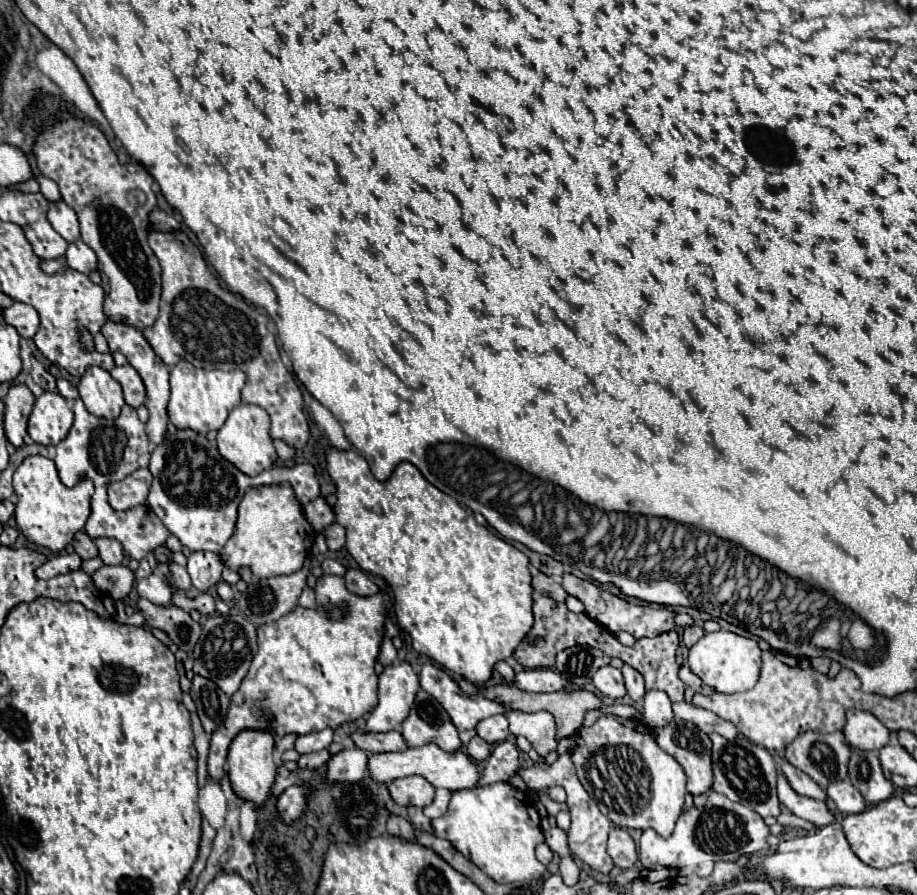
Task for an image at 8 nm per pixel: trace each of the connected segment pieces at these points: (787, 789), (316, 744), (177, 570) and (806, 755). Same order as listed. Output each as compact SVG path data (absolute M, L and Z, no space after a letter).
M779 774L779 778L777 778L777 790L779 790L779 800L781 800L793 814L797 814L799 818L803 818L803 820L815 824L817 828L835 822L835 814L829 810L829 806L827 806L825 802L799 796L799 794L789 786L789 782L783 778L783 774Z
M323 728L319 732L309 732L309 734L297 736L295 750L299 754L307 754L307 752L317 752L317 750L329 748L331 738L333 738L333 730L331 728Z
M171 564L171 572L173 572L173 584L179 588L179 590L189 590L191 588L191 578L189 578L189 572L187 568L179 566L179 564Z
M805 732L797 736L787 748L785 748L785 758L799 770L803 770L807 776L811 776L821 788L827 788L831 782L839 782L847 778L847 764L851 760L853 748L845 740L841 732L825 734L825 732Z

